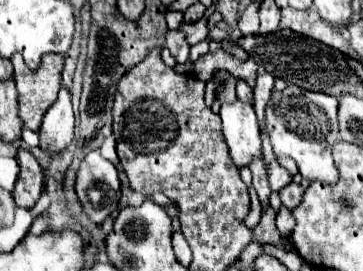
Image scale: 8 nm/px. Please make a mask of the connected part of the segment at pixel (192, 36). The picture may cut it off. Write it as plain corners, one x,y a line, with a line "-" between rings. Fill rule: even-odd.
200,18
194,24
182,24
180,30
186,32
186,38
190,44
198,44
202,40
208,40
210,36
210,28
208,28
208,18

